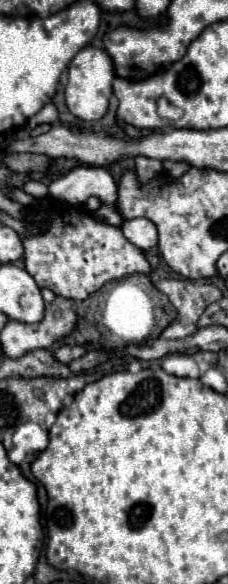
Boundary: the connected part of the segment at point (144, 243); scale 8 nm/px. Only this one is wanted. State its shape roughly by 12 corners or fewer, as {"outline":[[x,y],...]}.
{"outline":[[146,218],[124,220],[122,232],[140,250],[156,248],[158,230]]}

